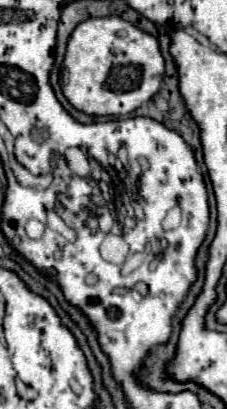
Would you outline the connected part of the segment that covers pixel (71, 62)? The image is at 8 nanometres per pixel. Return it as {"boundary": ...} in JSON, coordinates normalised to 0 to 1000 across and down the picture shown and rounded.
{"boundary":[[[471,39],[339,59],[304,88],[278,171],[269,225],[330,269],[383,284],[551,284],[692,230],[727,152],[692,93],[524,39]]]}

